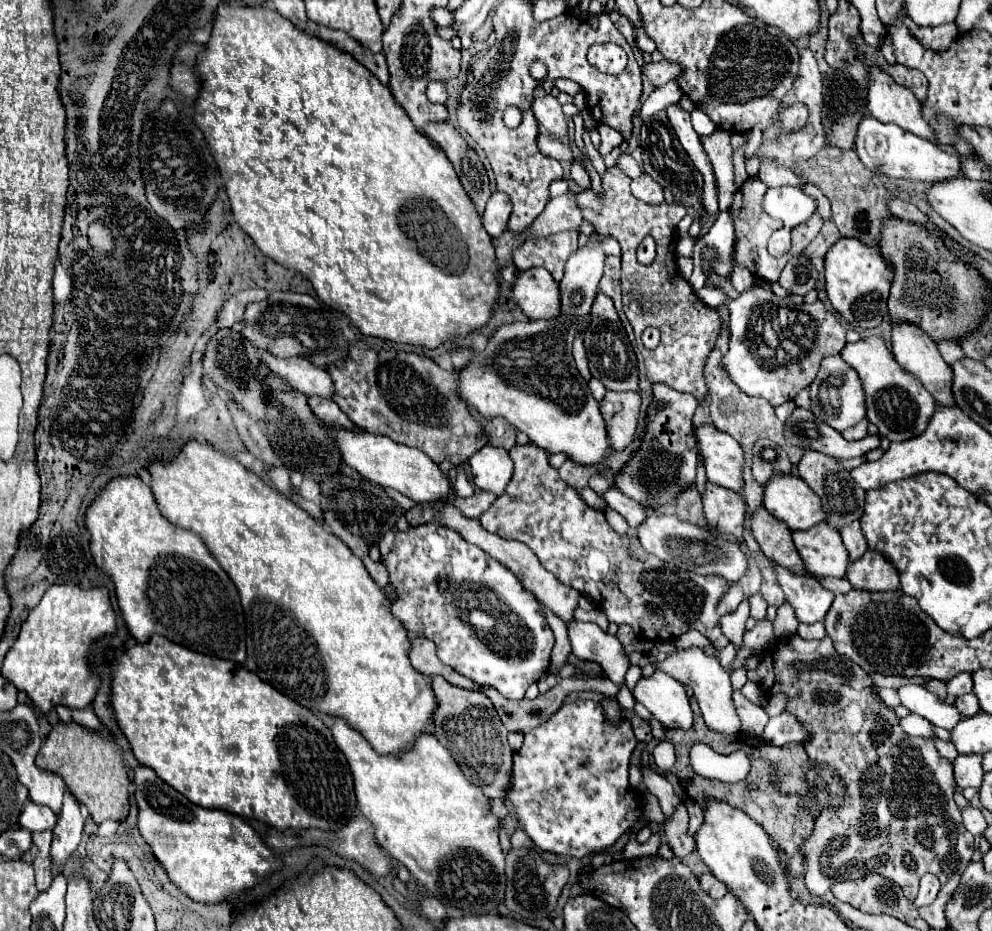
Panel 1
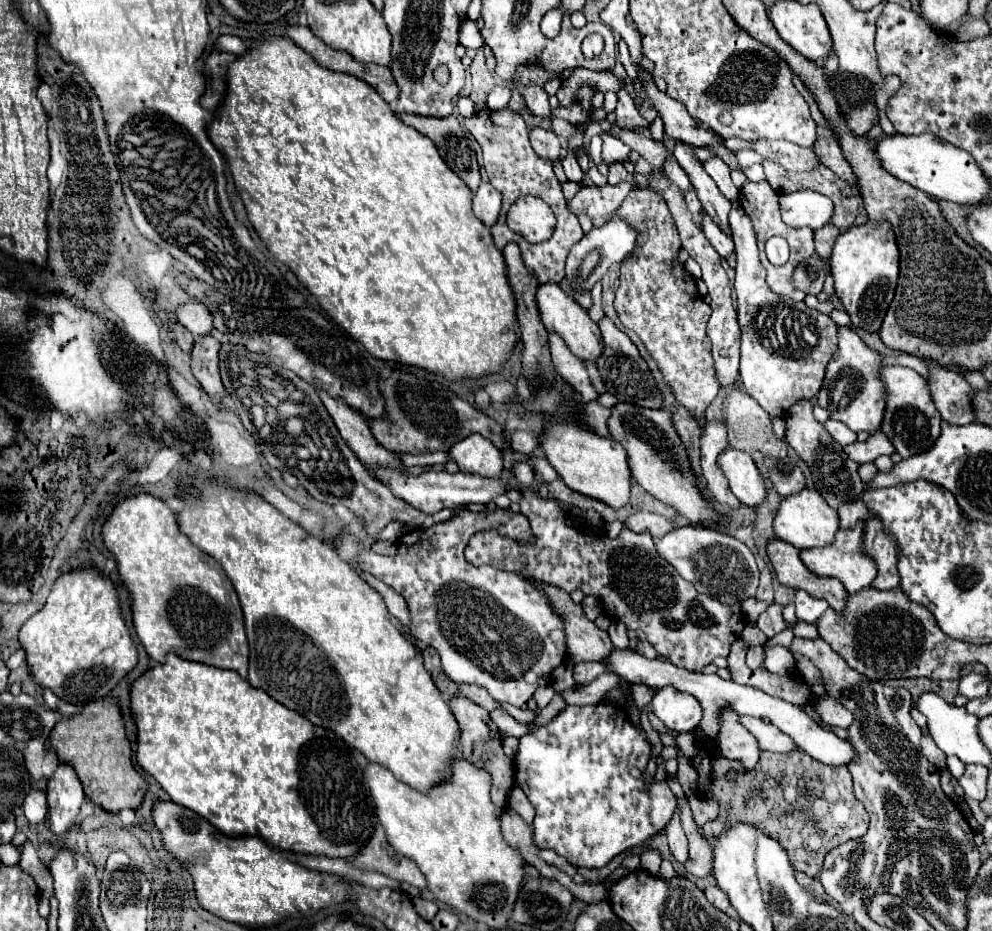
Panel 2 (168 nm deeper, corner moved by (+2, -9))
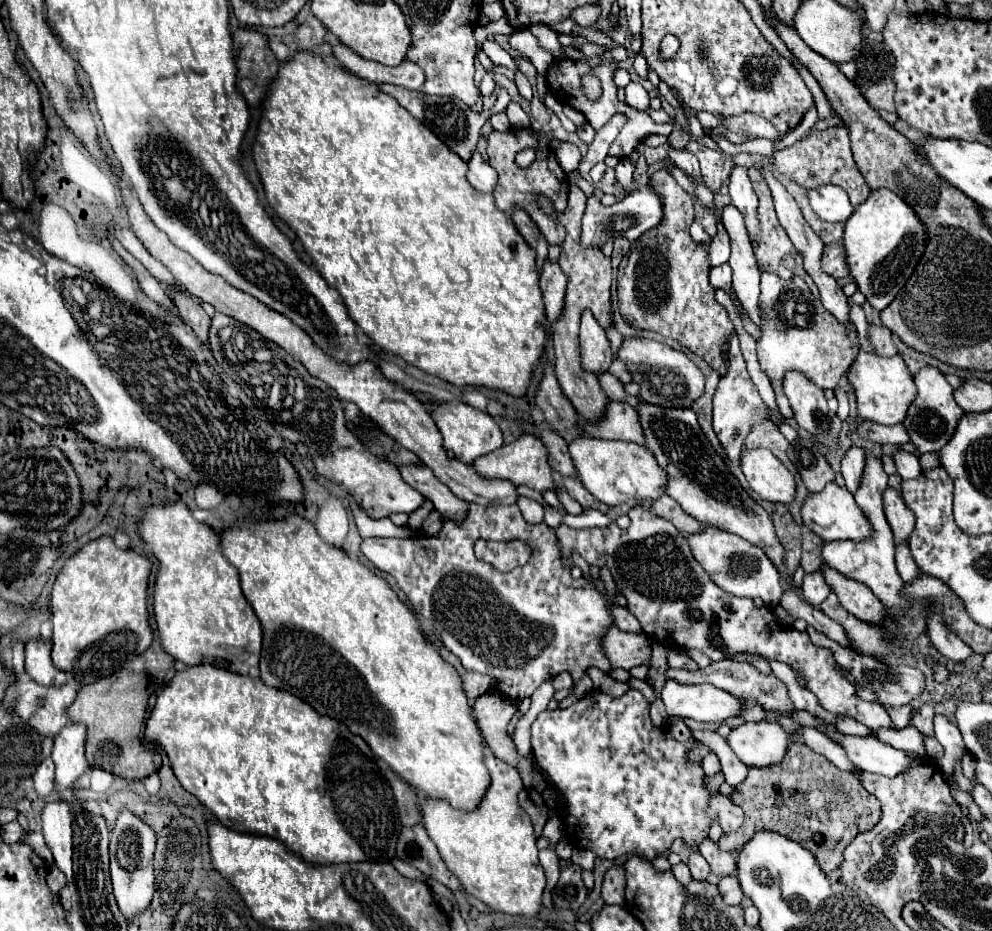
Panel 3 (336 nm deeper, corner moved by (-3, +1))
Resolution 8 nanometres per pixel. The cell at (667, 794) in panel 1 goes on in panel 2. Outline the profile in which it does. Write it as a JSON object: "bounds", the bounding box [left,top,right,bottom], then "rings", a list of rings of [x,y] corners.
{"bounds":[665,810,689,864],"rings":[[[675,810],[673,820],[669,822],[665,832],[667,832],[671,854],[675,856],[675,860],[679,864],[685,864],[689,860],[689,854],[687,854],[687,836],[685,836],[685,832],[681,828],[681,822],[679,822],[679,810]]]}

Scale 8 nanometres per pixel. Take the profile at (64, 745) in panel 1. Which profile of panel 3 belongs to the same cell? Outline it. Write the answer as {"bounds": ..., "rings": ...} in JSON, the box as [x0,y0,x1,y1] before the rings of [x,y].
{"bounds":[66,670,162,780],"rings":[[[120,670],[114,676],[102,678],[94,684],[84,686],[76,700],[68,706],[66,714],[70,722],[78,722],[86,726],[86,760],[90,768],[106,770],[118,778],[144,780],[160,770],[162,758],[158,752],[152,752],[142,746],[140,730],[142,718],[146,714],[146,686],[148,678],[144,672],[128,672]]]}

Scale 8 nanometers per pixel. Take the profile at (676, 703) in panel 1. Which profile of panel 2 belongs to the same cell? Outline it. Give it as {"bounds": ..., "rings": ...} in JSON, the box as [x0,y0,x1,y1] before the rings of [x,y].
{"bounds":[651,686,703,732],"rings":[[[673,686],[657,690],[651,700],[651,706],[653,714],[657,714],[665,722],[665,726],[675,732],[693,732],[703,718],[703,710],[697,698],[679,692]]]}

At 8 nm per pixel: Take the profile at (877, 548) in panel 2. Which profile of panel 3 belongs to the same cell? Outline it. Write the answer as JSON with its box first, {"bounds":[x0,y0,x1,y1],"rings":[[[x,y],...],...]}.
{"bounds":[884,488,914,546],"rings":[[[888,488],[884,492],[884,514],[886,514],[886,520],[892,528],[896,546],[906,544],[910,540],[912,530],[914,530],[914,514],[906,508],[898,490]]]}

